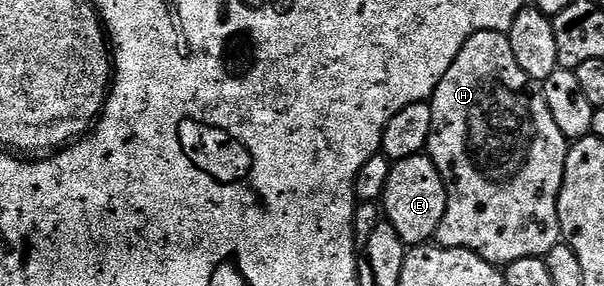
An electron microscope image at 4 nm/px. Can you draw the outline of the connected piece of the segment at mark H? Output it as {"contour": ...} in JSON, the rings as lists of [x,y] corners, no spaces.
{"contour":[[[479,30],[471,35],[467,44],[463,44],[459,56],[455,56],[451,68],[447,68],[447,76],[439,80],[429,107],[431,108],[431,136],[427,147],[427,157],[441,173],[447,192],[447,208],[443,212],[443,220],[435,235],[436,245],[470,250],[498,268],[504,268],[515,260],[544,258],[551,252],[551,248],[555,248],[562,241],[557,205],[559,204],[559,192],[563,188],[563,172],[567,164],[571,142],[563,136],[563,132],[559,132],[551,116],[551,108],[547,108],[544,89],[529,78],[527,72],[523,72],[523,68],[519,68],[519,60],[515,60],[515,52],[511,52],[508,33],[500,30]]]}

